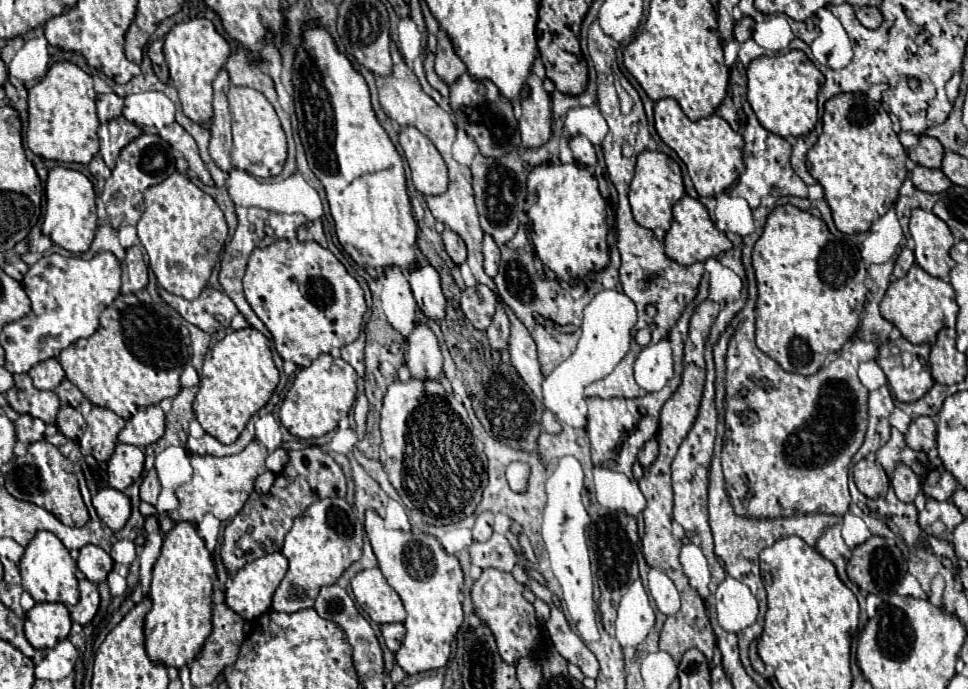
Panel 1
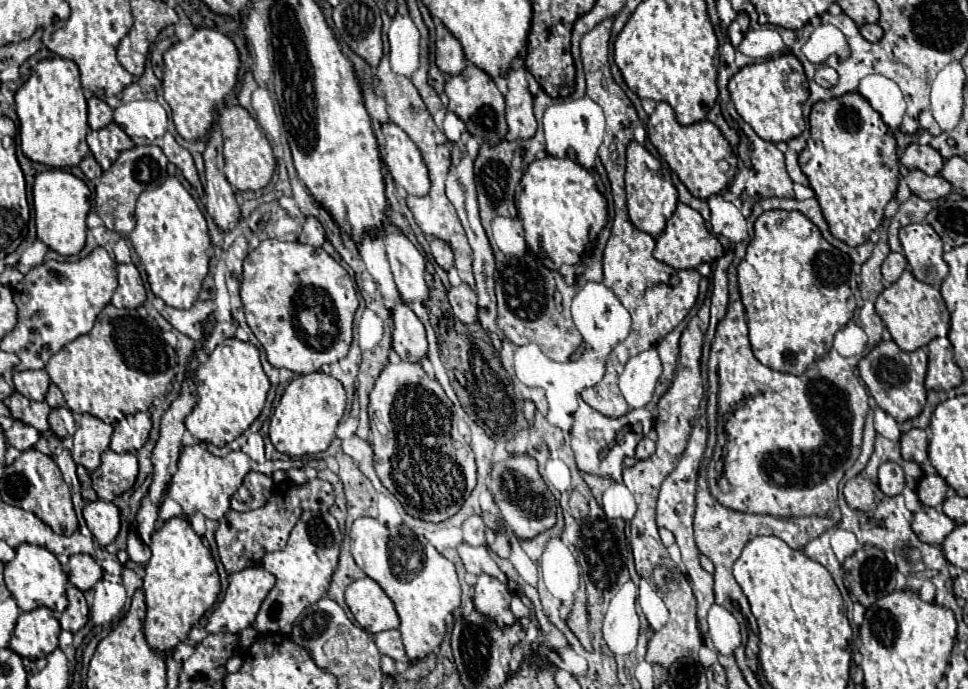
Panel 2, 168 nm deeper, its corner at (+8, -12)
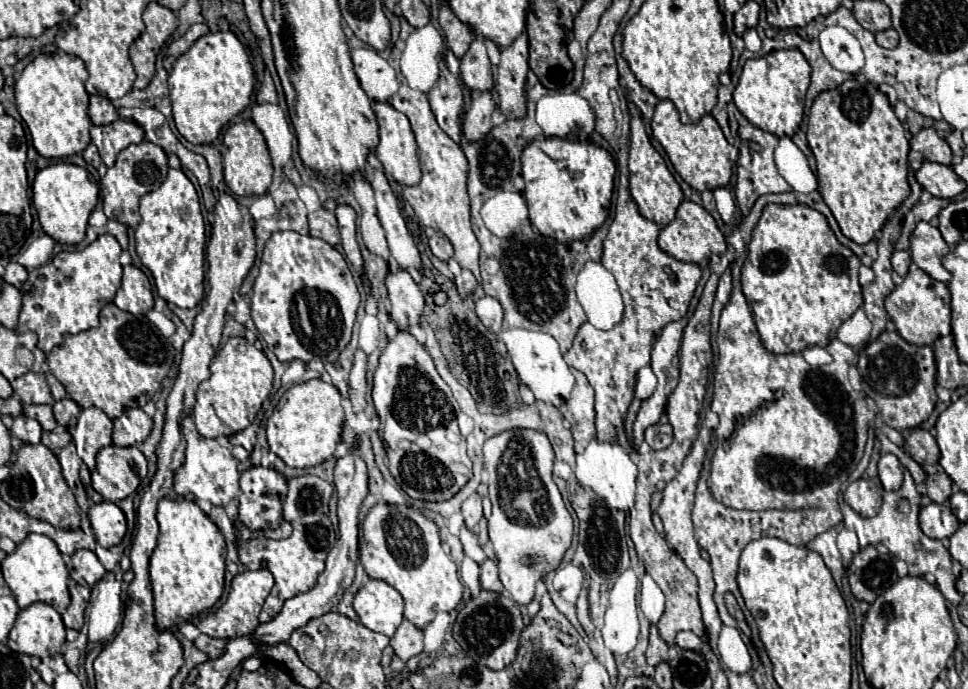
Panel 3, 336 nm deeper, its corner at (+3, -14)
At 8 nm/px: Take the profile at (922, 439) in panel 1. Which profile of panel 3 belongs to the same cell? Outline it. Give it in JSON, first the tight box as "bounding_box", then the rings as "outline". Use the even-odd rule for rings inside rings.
{"bounding_box":[904,429,940,465],"outline":[[[912,429],[908,439],[906,439],[904,449],[920,465],[926,465],[926,463],[934,465],[940,459],[938,443],[936,443],[934,435],[930,431],[926,431],[926,429]]]}

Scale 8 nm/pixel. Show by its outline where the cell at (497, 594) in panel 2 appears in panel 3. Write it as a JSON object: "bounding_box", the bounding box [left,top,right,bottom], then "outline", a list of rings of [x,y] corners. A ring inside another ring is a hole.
{"bounding_box":[480,559,502,591],"outline":[[[484,559],[482,565],[480,565],[480,583],[482,583],[482,589],[494,589],[494,591],[502,591],[502,583],[500,583],[500,577],[498,577],[498,567],[492,559]]]}

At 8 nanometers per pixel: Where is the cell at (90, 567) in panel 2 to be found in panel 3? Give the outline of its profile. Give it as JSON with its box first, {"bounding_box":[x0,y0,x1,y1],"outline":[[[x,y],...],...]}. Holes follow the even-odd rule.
{"bounding_box":[67,549,106,587],"outline":[[[88,549],[76,551],[71,556],[67,569],[70,577],[84,587],[94,587],[106,575],[104,565],[98,561],[94,551],[88,551]]]}

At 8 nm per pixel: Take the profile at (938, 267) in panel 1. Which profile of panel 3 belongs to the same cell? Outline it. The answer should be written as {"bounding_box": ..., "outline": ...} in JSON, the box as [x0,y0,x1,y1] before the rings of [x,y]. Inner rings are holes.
{"bounding_box":[910,221,952,283],"outline":[[[920,221],[910,235],[910,249],[912,261],[932,279],[942,283],[948,283],[952,279],[952,275],[942,267],[942,257],[950,251],[950,247],[944,241],[938,227]]]}

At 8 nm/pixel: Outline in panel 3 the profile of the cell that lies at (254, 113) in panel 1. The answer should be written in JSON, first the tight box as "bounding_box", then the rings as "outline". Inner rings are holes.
{"bounding_box":[224,121,272,195],"outline":[[[238,121],[230,125],[224,139],[224,183],[234,195],[264,195],[272,183],[272,159],[260,129],[252,121]]]}

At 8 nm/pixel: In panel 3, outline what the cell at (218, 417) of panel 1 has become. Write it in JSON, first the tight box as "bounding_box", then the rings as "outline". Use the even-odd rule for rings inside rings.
{"bounding_box":[194,337,272,437],"outline":[[[230,337],[210,363],[210,377],[198,385],[194,423],[202,437],[234,435],[252,425],[272,389],[272,365],[268,357],[244,337]]]}

